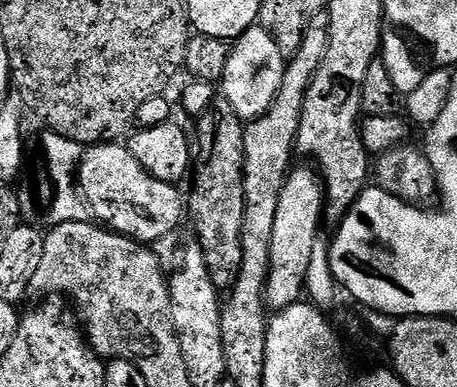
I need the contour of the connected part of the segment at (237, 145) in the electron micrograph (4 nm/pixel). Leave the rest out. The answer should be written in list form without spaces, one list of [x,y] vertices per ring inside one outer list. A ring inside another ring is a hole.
[[[221,97],[196,120],[196,154],[192,159],[192,180],[194,188],[188,191],[188,219],[194,222],[196,245],[204,253],[208,273],[218,286],[219,292],[229,292],[236,285],[236,277],[242,261],[242,234],[244,233],[244,120]]]

